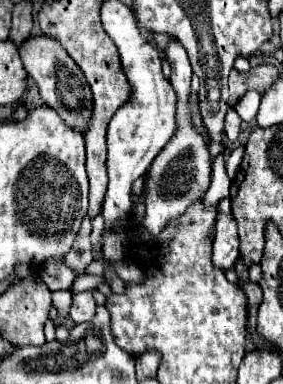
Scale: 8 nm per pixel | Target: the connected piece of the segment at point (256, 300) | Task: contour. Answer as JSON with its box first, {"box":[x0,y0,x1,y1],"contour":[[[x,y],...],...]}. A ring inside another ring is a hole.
{"box":[243,283,263,331],"contour":[[[245,283],[243,285],[245,293],[247,293],[247,301],[249,301],[249,331],[255,331],[257,327],[257,309],[263,301],[263,291],[259,287],[259,283]]]}

